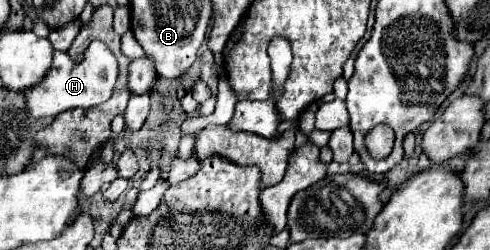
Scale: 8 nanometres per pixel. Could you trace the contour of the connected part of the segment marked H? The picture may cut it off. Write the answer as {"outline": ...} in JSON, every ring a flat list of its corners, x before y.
{"outline":[[93,42,85,52,83,62,79,64,73,62,67,52,53,52,53,66,49,68,49,74,37,86,31,86,27,92,23,92,25,108,35,118,57,116,71,108,91,108,105,102,111,96,115,82,117,60,103,42]]}

